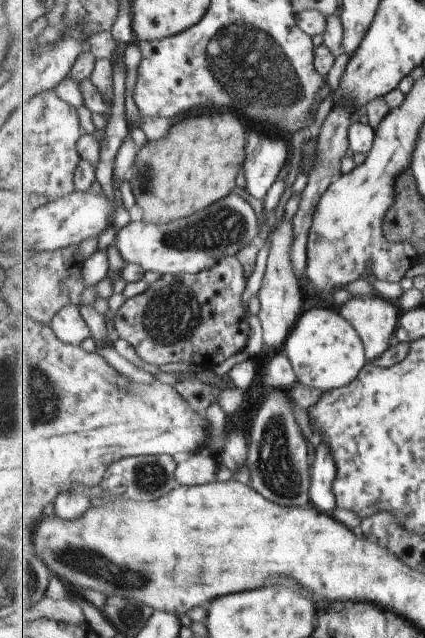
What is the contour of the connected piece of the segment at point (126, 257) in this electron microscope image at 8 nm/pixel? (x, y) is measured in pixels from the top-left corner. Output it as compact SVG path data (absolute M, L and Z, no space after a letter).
M230 193L212 206L176 222L130 222L118 231L115 245L125 263L138 264L145 272L198 274L216 266L226 256L235 256L241 248L258 243L258 211L258 207L246 195Z

